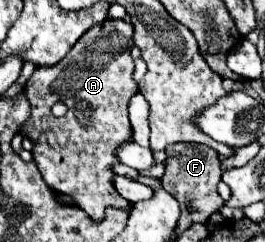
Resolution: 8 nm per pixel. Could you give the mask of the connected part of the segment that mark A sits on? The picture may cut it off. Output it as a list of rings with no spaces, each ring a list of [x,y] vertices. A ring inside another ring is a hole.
[[[109,19],[83,33],[63,61],[37,67],[27,79],[25,93],[31,103],[31,117],[21,133],[35,141],[33,159],[47,185],[71,197],[93,221],[101,221],[107,207],[127,209],[127,213],[133,207],[113,185],[113,165],[119,163],[115,149],[133,135],[127,109],[131,97],[139,91],[133,81],[131,47],[133,25],[123,19]],[[57,101],[67,105],[63,117],[51,113],[51,105]]]

